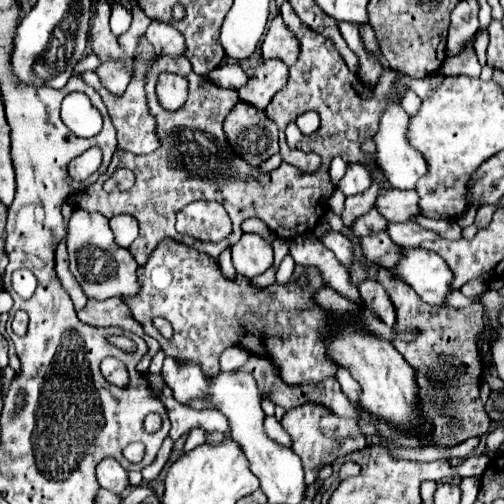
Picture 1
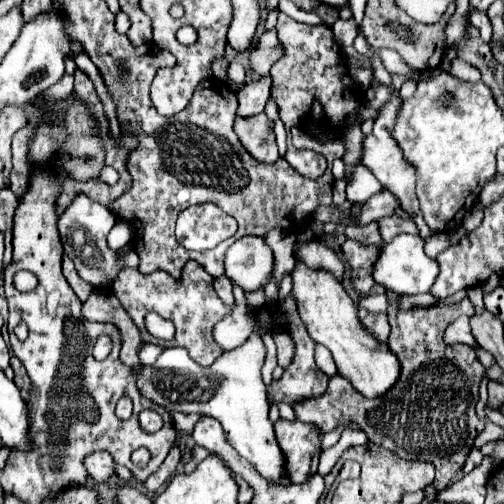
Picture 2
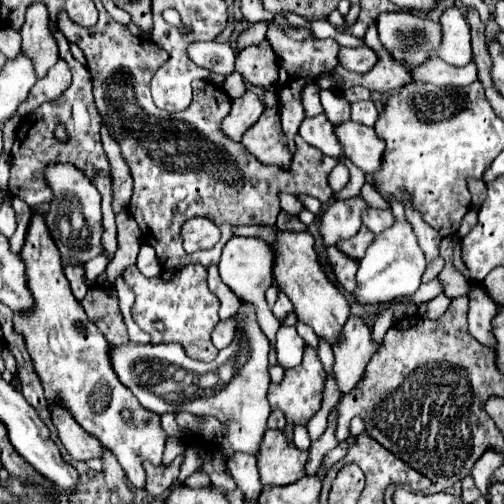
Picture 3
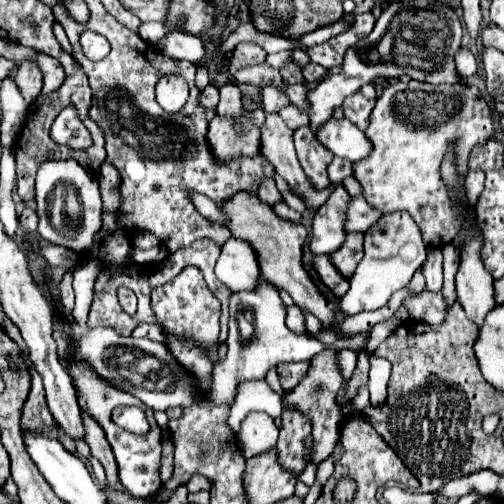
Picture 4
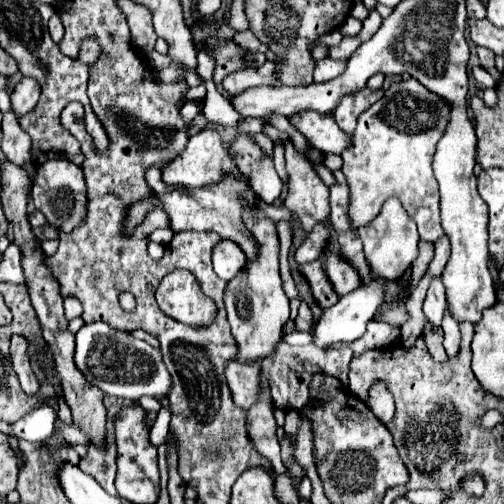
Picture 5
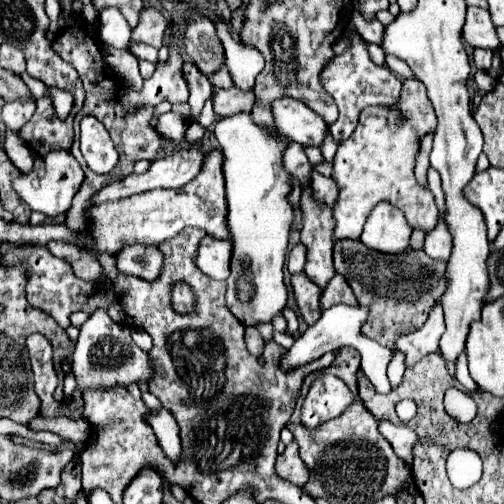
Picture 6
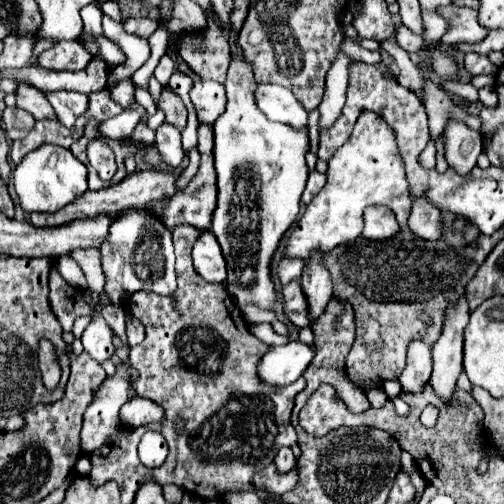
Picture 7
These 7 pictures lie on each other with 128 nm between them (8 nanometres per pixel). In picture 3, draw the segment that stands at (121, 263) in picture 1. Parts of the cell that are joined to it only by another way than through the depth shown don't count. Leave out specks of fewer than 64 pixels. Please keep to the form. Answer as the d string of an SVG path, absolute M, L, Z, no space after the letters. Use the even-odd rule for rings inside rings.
M56 162L48 164L44 170L46 186L52 190L50 210L44 214L44 222L48 226L48 232L58 246L60 254L72 256L80 260L82 264L94 256L102 254L102 210L100 210L100 194L96 186L86 178L84 172L80 172L74 164L68 162ZM142 244L136 266L147 278L160 276L160 272L162 272L162 268L160 268L160 264L156 260L156 252L154 252L154 248L150 244Z

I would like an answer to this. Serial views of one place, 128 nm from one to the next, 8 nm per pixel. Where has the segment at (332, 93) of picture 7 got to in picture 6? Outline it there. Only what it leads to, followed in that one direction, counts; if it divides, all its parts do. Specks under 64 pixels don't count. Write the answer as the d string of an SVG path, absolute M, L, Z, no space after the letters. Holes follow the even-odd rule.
M326 132L324 140L322 140L322 144L320 144L320 150L322 150L322 154L324 154L324 160L332 162L332 156L336 154L336 148L338 148L338 142L334 142L334 138L330 136L330 132Z

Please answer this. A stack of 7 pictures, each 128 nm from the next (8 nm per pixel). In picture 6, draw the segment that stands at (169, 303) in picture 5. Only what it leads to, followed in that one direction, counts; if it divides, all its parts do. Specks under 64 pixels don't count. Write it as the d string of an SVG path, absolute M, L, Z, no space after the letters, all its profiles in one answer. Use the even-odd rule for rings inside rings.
M176 284L176 288L172 288L172 306L178 312L192 312L194 296L192 290L188 290L188 284Z

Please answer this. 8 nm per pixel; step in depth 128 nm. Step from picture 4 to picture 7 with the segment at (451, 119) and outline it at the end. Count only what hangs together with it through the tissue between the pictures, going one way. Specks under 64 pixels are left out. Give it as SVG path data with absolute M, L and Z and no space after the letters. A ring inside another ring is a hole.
M364 112L350 136L350 140L328 160L328 180L320 194L308 204L304 216L292 230L284 258L308 260L312 252L326 254L332 248L352 242L362 234L362 212L366 206L384 204L396 214L398 224L404 228L412 210L412 200L408 192L408 180L404 176L404 164L400 164L400 154L396 152L396 138L392 130L380 116Z

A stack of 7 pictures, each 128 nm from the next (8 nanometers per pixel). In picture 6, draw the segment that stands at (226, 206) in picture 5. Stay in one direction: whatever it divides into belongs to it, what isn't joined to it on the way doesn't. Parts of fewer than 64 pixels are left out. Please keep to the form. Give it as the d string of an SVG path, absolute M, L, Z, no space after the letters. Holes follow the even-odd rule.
M210 150L204 156L204 164L200 174L180 188L178 192L172 190L152 190L144 192L140 196L122 198L116 202L104 202L98 206L88 208L84 216L88 216L88 228L84 232L84 242L96 252L110 252L124 248L128 240L144 240L146 244L162 244L164 240L174 238L178 232L182 232L188 226L202 228L206 234L214 238L228 238L228 230L224 228L224 176L220 172L220 164L224 162L224 156L220 156L220 150Z

